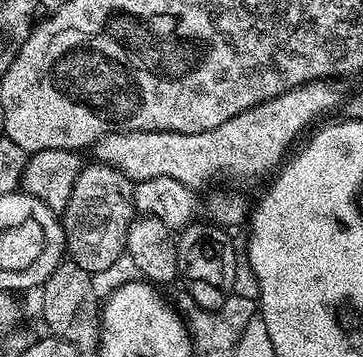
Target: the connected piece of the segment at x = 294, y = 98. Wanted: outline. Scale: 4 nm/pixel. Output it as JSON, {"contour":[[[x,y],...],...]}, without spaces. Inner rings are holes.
{"contour":[[[335,79],[302,83],[269,101],[258,103],[253,109],[245,109],[245,113],[237,113],[237,117],[229,117],[229,121],[217,125],[217,129],[205,129],[205,133],[113,129],[93,144],[94,158],[125,173],[135,183],[153,177],[173,177],[173,181],[181,181],[181,185],[192,189],[223,178],[247,183],[267,170],[278,168],[287,146],[299,134],[302,136],[318,115],[327,114],[335,106],[336,110],[344,102],[345,94],[337,84]]]}

